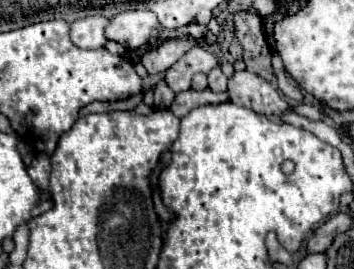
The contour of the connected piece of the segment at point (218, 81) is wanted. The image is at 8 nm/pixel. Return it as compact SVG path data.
M213 68L209 72L209 88L215 92L225 92L227 90L227 76L221 72L221 68Z

